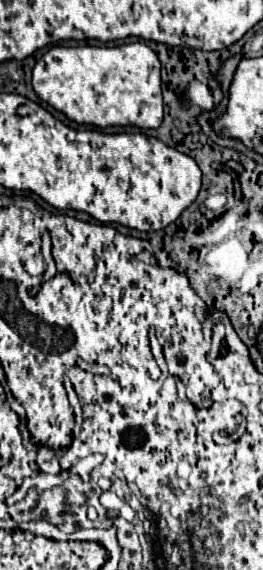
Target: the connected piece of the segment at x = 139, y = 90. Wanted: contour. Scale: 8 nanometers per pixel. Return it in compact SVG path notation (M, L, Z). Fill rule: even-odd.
M145 43L119 47L55 45L35 67L35 93L53 109L83 125L159 127L163 121L161 61Z

